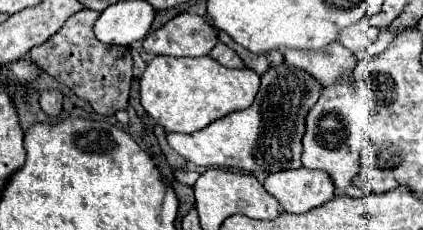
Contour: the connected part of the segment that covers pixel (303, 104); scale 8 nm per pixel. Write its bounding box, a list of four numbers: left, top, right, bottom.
[166,63,322,173]

